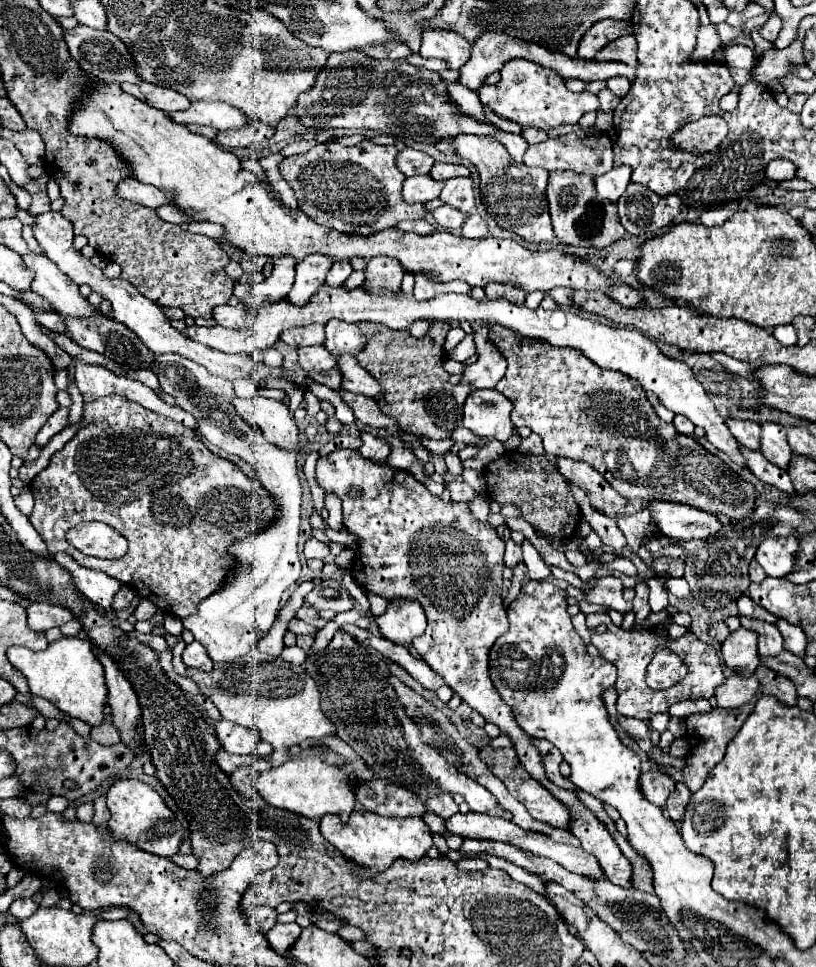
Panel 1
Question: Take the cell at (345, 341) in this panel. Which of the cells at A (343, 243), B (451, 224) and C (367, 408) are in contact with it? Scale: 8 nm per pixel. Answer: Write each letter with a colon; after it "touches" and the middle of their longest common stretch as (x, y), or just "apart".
A: apart
B: apart
C: apart

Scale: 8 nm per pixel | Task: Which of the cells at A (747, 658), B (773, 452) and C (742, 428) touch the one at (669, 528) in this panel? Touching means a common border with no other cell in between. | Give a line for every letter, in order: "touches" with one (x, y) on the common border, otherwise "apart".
A: apart
B: apart
C: apart

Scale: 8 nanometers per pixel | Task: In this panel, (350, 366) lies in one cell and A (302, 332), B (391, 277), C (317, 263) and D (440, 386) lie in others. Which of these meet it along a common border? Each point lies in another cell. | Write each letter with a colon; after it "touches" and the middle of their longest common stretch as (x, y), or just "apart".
A: apart
B: apart
C: apart
D: touches (372, 377)

